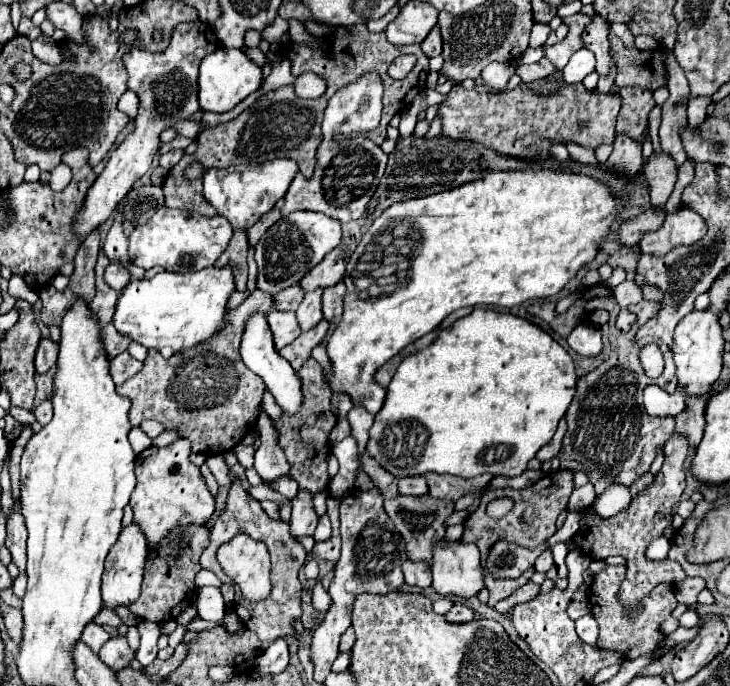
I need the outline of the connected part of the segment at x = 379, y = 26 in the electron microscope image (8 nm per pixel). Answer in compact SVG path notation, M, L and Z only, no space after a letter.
M395 6L387 16L379 18L379 20L369 20L369 22L367 22L367 28L369 28L371 32L383 32L383 30L387 28L387 24L397 16L397 12L399 12L399 6Z

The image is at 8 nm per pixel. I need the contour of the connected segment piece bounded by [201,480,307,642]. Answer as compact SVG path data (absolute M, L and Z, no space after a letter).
M235 480L235 484L229 488L227 494L227 506L223 510L223 514L217 516L213 528L211 528L211 544L209 548L201 554L201 566L215 572L217 578L225 584L231 584L229 576L223 572L221 564L217 562L215 554L219 550L221 544L229 542L233 536L237 534L247 534L253 540L261 540L267 544L269 554L271 554L271 594L261 600L261 602L249 602L247 598L239 596L235 598L235 612L239 614L239 618L243 620L243 624L255 632L259 636L259 640L263 642L273 642L277 638L287 638L287 636L295 636L295 630L291 628L291 620L301 618L301 584L299 584L299 568L305 564L305 548L295 542L289 534L289 524L281 522L281 520L271 520L259 502L255 502L247 490L241 486L239 480Z

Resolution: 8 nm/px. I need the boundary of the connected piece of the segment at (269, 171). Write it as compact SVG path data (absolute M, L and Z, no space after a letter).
M275 158L265 164L257 166L231 166L231 168L211 168L203 170L199 162L193 162L187 168L187 178L201 176L205 198L211 202L211 206L217 210L219 216L227 218L233 230L247 230L251 228L265 212L269 212L277 200L281 200L291 184L291 180L297 174L297 162L291 162L289 158Z

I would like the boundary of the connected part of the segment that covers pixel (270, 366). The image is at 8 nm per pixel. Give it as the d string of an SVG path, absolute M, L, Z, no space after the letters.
M253 314L245 322L245 332L243 332L243 340L241 340L241 358L243 358L245 366L249 366L249 370L253 370L255 374L259 374L263 378L267 390L275 396L281 410L285 410L287 414L295 414L299 410L301 400L303 400L301 382L299 382L295 370L291 368L291 364L285 358L281 358L277 354L277 350L273 348L273 336L271 336L265 314Z

